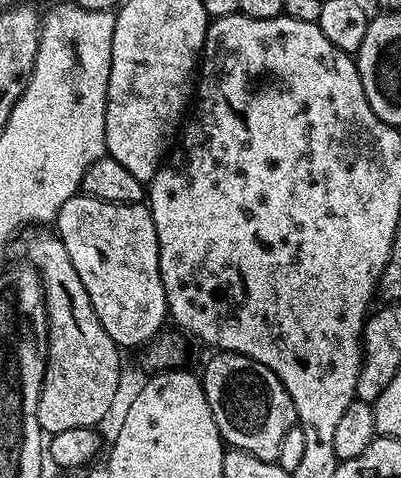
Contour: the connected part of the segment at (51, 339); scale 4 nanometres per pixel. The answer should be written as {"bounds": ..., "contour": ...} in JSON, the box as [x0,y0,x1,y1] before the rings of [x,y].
{"bounds":[22,229,122,436],"contour":[[[30,229],[25,232],[25,235],[26,240],[22,243],[22,251],[26,255],[23,256],[25,262],[29,263],[41,277],[42,292],[46,298],[46,342],[48,346],[46,348],[46,372],[42,378],[42,392],[38,398],[38,423],[47,436],[64,433],[64,429],[97,428],[98,422],[113,409],[114,398],[118,395],[118,382],[122,379],[122,359],[118,356],[121,355],[120,348],[114,344],[112,337],[108,337],[108,333],[104,333],[104,325],[100,325],[100,317],[96,317],[96,309],[92,309],[92,301],[88,301],[88,289],[84,289],[84,281],[80,281],[80,273],[76,273],[76,268],[68,257],[68,249],[64,249],[64,245],[58,240],[57,234],[50,229]]]}

